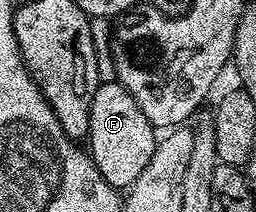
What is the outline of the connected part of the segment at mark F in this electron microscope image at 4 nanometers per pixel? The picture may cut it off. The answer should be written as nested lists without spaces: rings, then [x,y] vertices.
[[[118,80],[100,84],[93,95],[93,103],[89,111],[89,131],[86,140],[91,141],[89,152],[97,171],[115,189],[126,191],[149,167],[149,159],[153,159],[153,151],[157,144],[157,130],[145,119],[145,111],[137,107],[137,99],[129,95],[129,91]]]

